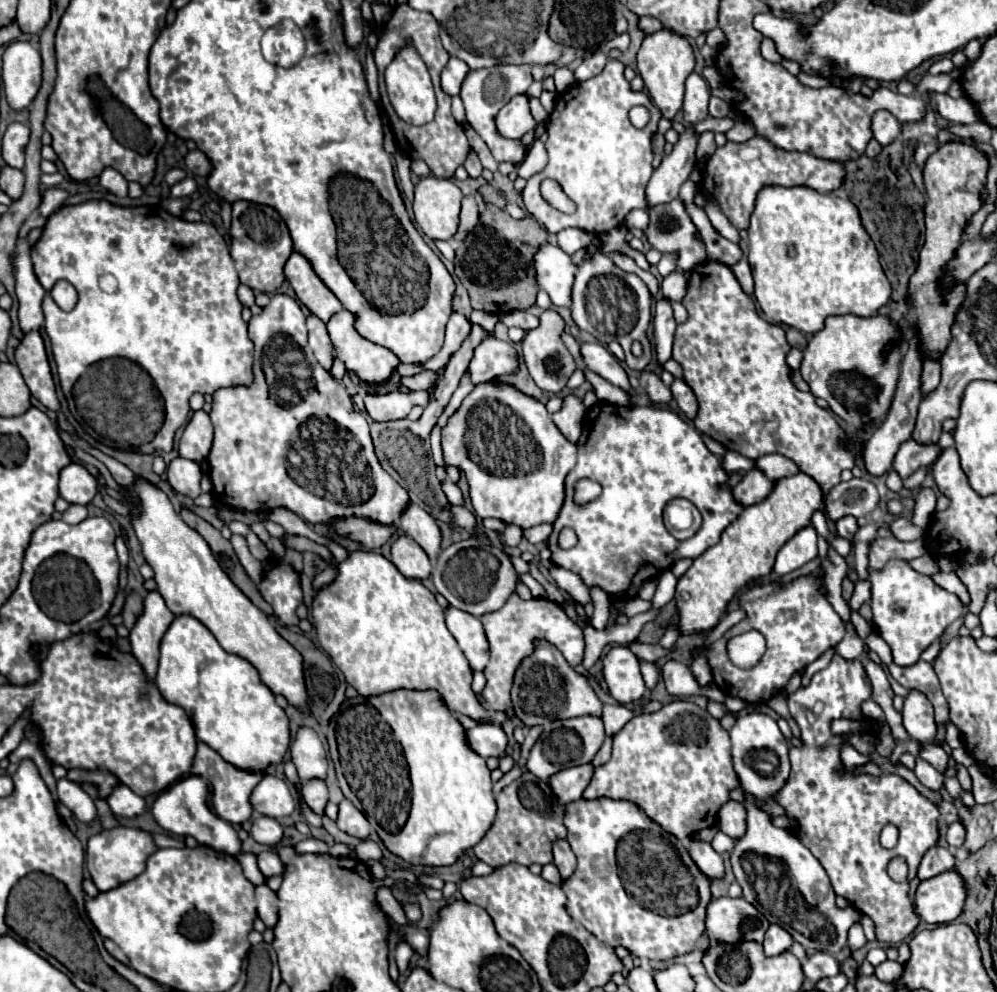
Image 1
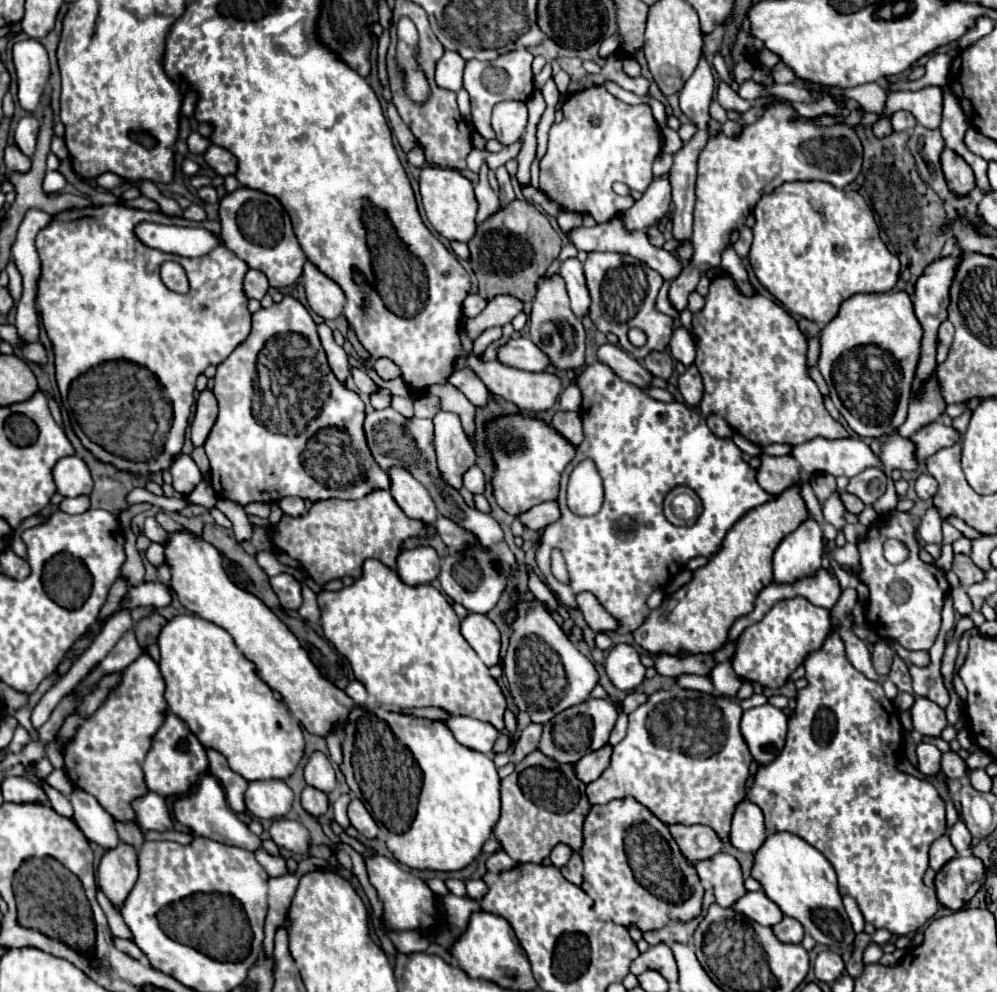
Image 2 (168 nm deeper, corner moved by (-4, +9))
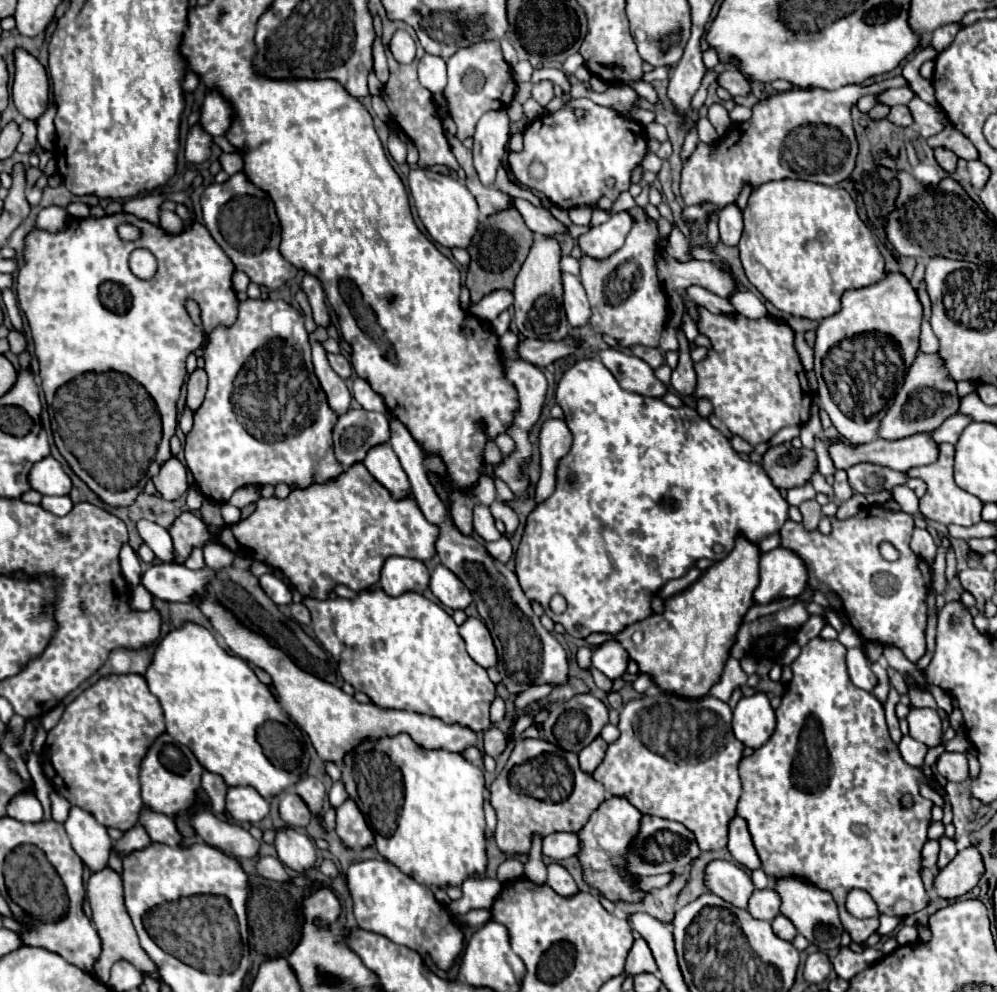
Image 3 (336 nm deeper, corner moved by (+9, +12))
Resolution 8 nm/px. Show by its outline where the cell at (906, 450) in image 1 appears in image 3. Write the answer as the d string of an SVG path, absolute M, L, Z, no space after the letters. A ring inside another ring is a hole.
M954 414L954 416L950 416L938 430L934 430L932 436L934 436L934 440L936 440L938 444L942 444L942 442L956 444L958 438L960 438L960 434L962 434L962 430L964 430L966 424L970 424L970 422L972 422L970 416L966 416L966 414Z

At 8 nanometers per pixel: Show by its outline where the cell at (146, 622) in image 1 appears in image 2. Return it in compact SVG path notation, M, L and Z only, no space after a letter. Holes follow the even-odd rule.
M143 649L143 653L123 671L121 685L109 695L109 699L91 715L85 725L79 727L73 741L65 747L65 771L69 779L95 795L101 807L113 815L113 819L135 819L131 801L147 793L143 781L141 759L149 747L153 733L163 725L167 703L163 699L165 681L159 665Z

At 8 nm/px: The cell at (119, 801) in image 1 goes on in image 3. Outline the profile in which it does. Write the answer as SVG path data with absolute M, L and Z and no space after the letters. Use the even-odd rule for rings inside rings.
M144 808L140 814L140 824L146 826L152 842L160 842L160 844L168 844L168 846L182 844L182 834L178 832L174 820L164 814L158 814L158 812Z

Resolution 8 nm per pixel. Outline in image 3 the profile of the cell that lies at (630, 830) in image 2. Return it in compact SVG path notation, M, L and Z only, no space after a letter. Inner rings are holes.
M608 796L600 804L600 808L590 816L588 824L578 832L580 842L582 842L582 850L580 850L578 858L584 868L584 880L612 902L616 902L616 900L638 902L644 896L644 892L638 892L636 888L630 886L628 872L624 870L624 860L622 860L630 842L636 838L640 818L642 818L642 814L626 798Z

